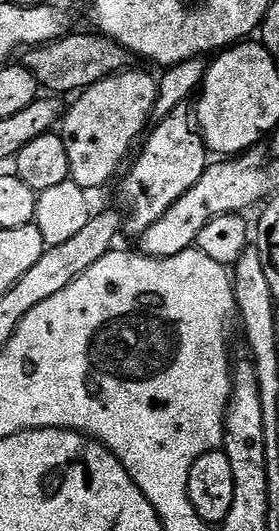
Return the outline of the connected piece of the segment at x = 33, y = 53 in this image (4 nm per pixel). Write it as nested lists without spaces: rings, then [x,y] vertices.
[[[70,32],[65,37],[48,42],[42,46],[26,49],[23,54],[23,65],[35,76],[38,87],[53,96],[61,94],[76,95],[91,84],[103,80],[112,74],[120,74],[126,69],[127,51],[115,40],[104,34],[90,32],[77,34]]]

